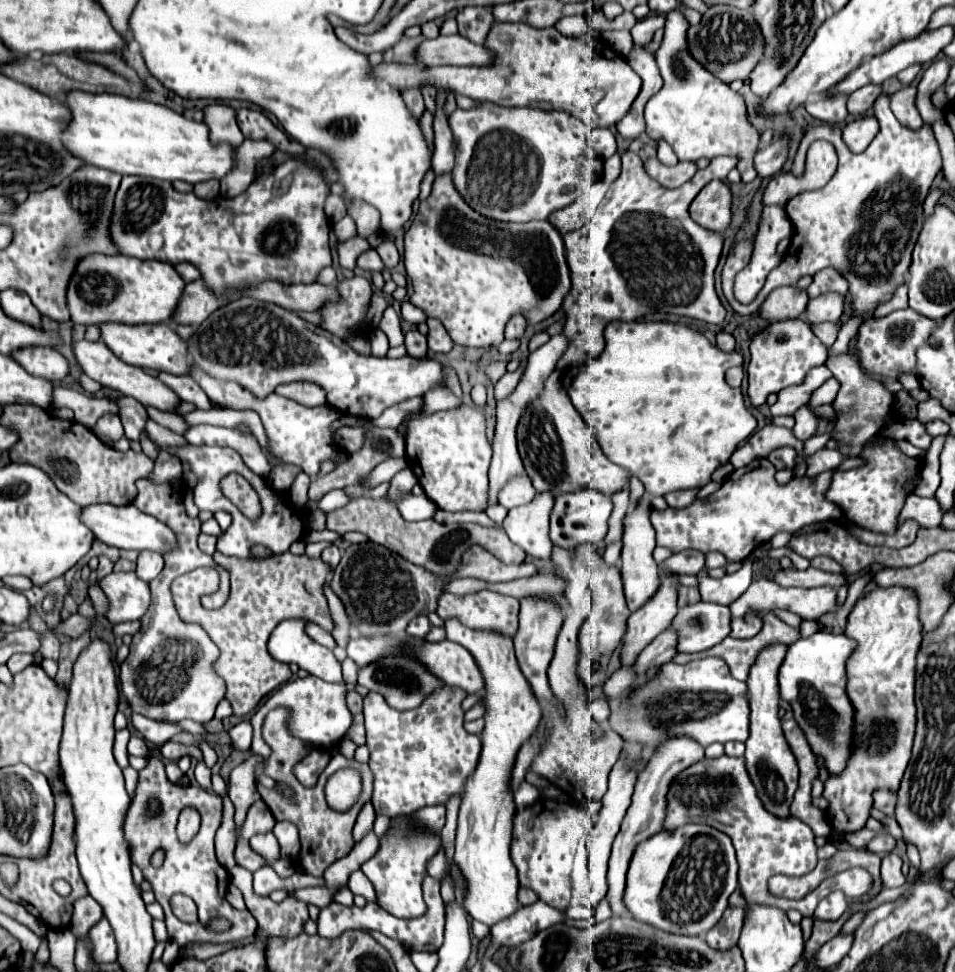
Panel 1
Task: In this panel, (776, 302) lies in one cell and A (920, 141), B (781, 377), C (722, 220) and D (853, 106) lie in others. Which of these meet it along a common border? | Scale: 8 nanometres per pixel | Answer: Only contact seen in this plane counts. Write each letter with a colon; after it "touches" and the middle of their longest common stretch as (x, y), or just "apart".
A: touches (773, 290)
B: touches (786, 318)
C: apart
D: apart

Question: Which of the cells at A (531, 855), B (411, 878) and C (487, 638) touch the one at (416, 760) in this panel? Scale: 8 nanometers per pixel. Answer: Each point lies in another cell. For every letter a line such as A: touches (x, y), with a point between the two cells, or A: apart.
A: apart
B: touches (401, 814)
C: touches (474, 766)

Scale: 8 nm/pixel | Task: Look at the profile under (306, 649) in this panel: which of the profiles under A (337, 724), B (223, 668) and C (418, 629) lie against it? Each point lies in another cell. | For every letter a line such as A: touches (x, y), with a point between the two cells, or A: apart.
A: touches (326, 680)
B: touches (271, 633)
C: apart

